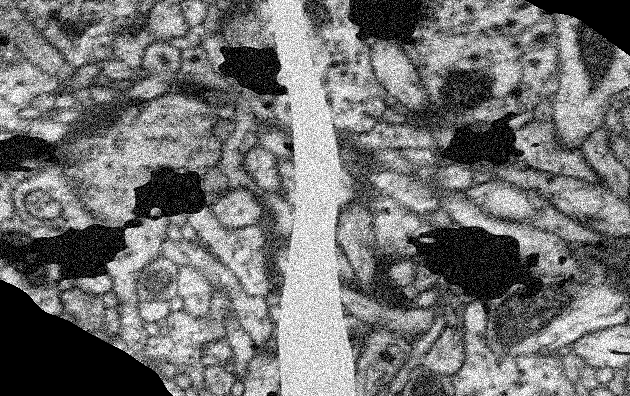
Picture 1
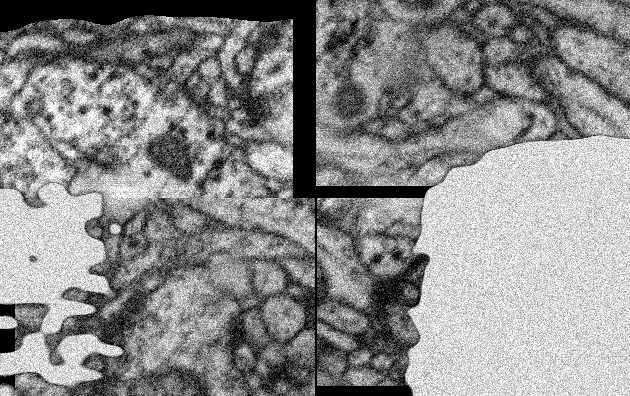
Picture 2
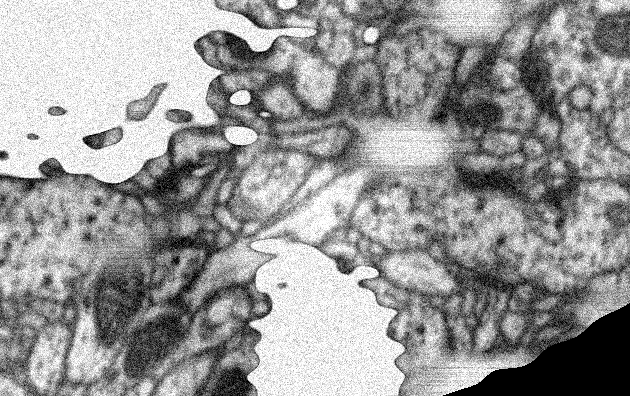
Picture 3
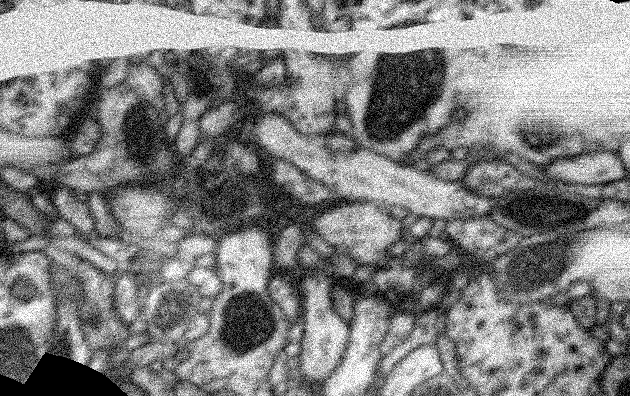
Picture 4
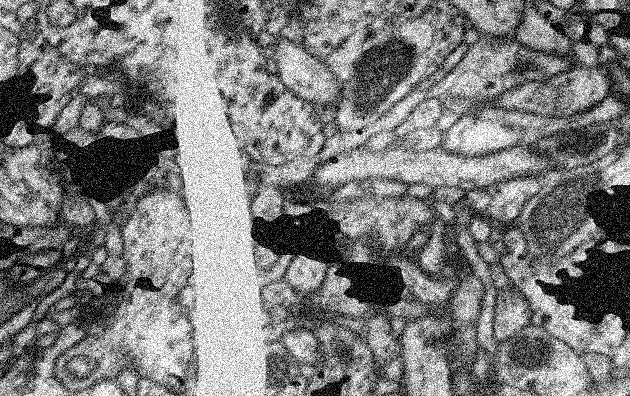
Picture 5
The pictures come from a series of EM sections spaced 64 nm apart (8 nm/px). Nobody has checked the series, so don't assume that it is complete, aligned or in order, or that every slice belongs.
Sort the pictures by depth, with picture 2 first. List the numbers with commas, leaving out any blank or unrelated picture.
2, 1, 5, 3, 4

